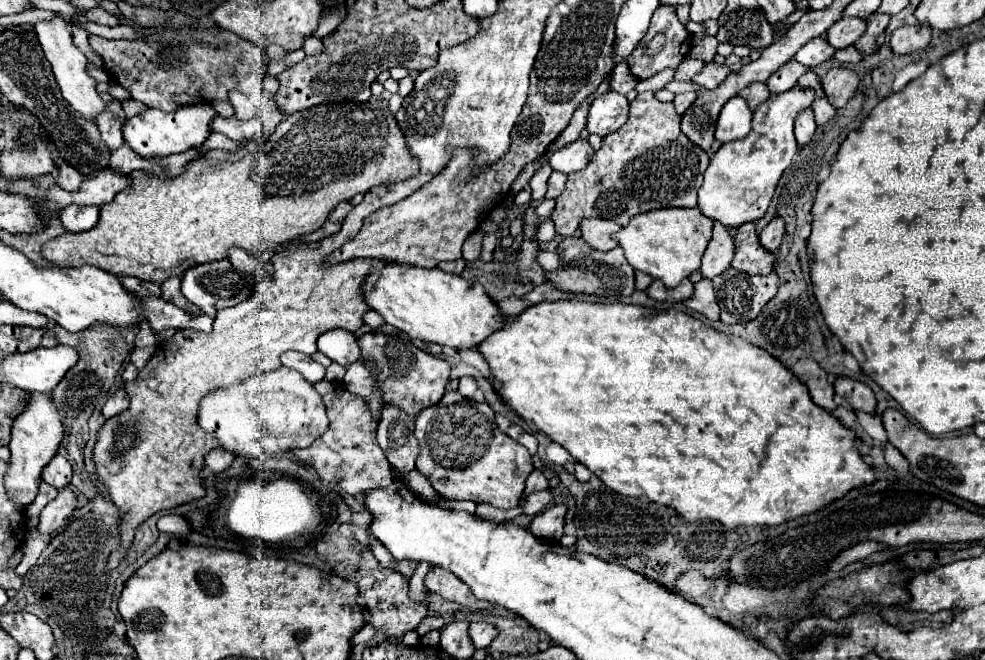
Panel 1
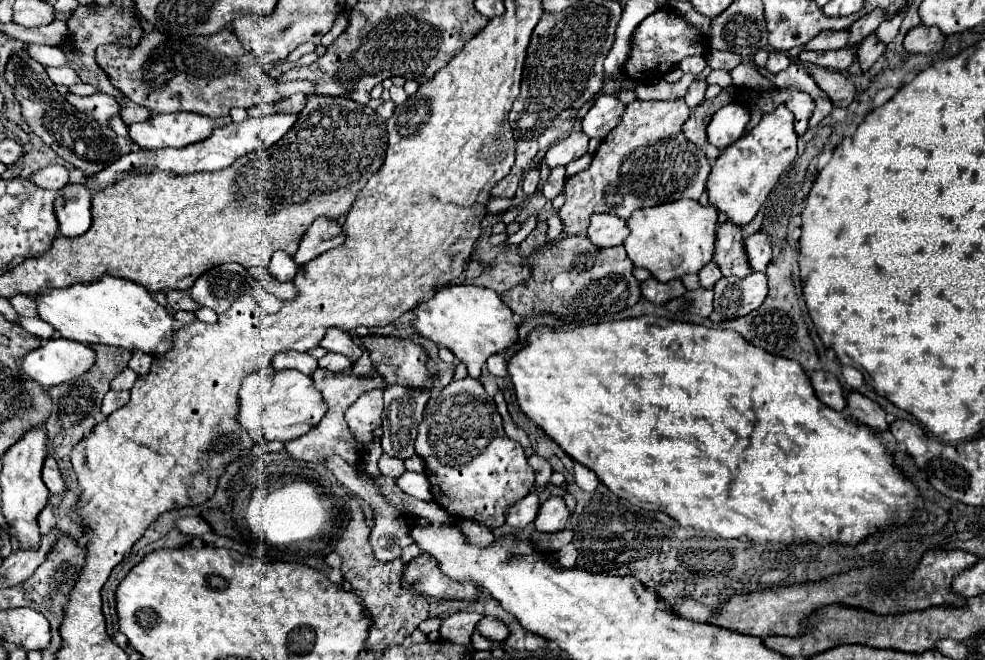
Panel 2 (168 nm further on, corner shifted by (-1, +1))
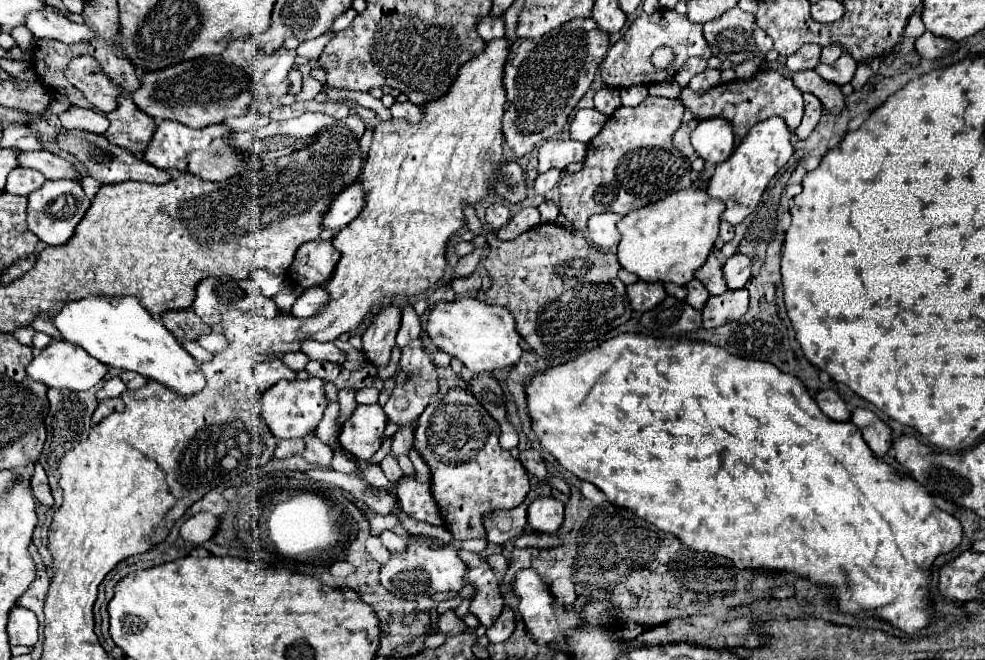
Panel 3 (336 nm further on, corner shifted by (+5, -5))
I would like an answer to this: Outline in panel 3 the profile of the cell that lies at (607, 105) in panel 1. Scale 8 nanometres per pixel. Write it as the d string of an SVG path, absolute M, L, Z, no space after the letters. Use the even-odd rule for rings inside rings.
M580 109L570 123L570 139L590 143L604 127L606 115L598 109Z

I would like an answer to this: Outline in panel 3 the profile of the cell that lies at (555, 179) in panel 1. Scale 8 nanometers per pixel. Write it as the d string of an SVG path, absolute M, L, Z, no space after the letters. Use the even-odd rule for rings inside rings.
M550 169L550 171L542 173L542 175L538 175L538 179L534 183L534 189L536 189L538 195L546 195L558 181L560 181L560 171L558 169Z

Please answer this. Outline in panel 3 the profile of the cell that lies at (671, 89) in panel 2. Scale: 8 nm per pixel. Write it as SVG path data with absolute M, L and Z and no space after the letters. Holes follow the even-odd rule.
M634 85L634 87L622 89L620 97L622 97L622 105L634 107L634 105L642 103L648 97L648 89L646 89L646 85Z

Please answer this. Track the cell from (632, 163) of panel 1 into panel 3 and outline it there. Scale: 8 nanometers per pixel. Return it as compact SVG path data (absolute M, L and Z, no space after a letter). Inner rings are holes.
M648 97L638 107L620 107L614 115L610 115L604 129L588 145L584 169L560 179L560 213L572 221L578 233L586 231L586 221L594 213L628 215L634 209L660 201L670 193L678 193L692 185L690 159L684 157L684 153L680 153L672 143L672 133L682 125L682 115L684 105L680 105L678 99L668 97Z

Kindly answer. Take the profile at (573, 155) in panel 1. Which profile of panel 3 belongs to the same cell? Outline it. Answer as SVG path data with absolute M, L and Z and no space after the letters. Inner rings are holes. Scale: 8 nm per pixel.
M550 139L544 141L538 149L538 173L546 173L548 169L564 169L570 163L584 161L586 145L572 139Z

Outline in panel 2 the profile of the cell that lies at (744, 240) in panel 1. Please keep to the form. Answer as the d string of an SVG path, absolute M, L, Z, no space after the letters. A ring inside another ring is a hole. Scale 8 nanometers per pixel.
M730 221L718 225L718 229L716 229L716 251L714 251L712 261L720 267L724 277L736 275L742 279L742 277L752 273L748 267L748 257L744 251L744 239L742 239L740 227L736 227Z

